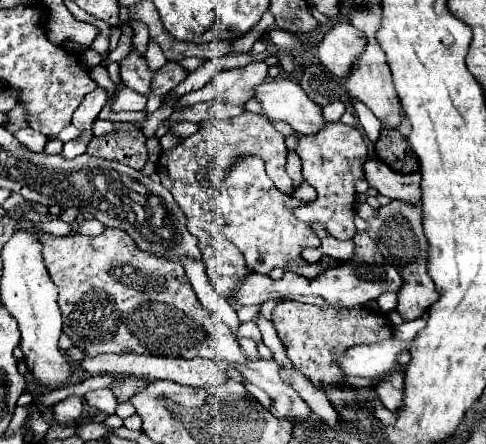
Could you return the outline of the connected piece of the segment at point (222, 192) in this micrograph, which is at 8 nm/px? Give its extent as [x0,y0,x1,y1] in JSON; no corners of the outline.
[205,156,327,276]

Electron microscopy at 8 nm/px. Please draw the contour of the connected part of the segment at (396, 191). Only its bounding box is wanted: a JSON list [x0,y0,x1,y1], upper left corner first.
[365,158,421,204]

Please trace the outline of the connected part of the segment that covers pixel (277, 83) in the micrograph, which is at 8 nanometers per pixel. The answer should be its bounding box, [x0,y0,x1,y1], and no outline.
[255,80,329,134]

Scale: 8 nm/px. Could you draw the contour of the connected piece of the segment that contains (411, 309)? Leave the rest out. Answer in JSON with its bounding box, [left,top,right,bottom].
[397,258,437,322]

